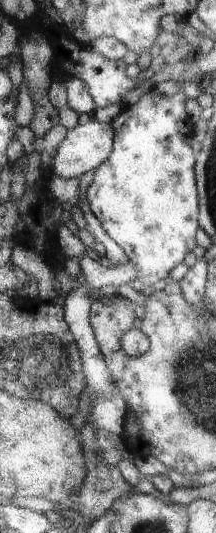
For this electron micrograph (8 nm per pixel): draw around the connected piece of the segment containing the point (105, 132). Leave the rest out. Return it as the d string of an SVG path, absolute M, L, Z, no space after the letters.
M91 116L88 122L81 122L76 128L73 128L67 139L61 144L54 161L54 171L57 175L64 178L79 178L89 171L99 169L113 153L116 143L116 131L111 123L98 121Z

